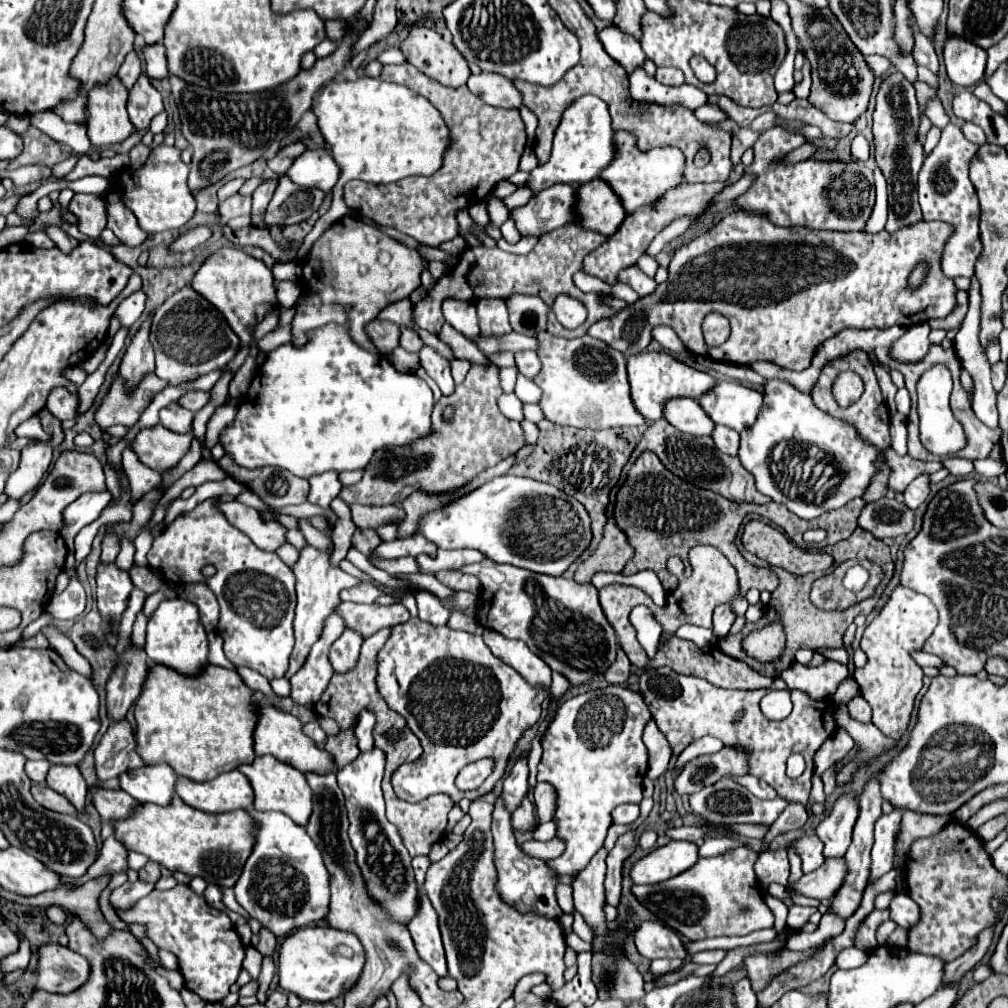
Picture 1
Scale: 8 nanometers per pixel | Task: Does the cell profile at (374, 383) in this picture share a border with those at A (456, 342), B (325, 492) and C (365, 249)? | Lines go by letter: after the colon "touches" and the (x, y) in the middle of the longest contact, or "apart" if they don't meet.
A: apart
B: touches (324, 472)
C: touches (338, 325)

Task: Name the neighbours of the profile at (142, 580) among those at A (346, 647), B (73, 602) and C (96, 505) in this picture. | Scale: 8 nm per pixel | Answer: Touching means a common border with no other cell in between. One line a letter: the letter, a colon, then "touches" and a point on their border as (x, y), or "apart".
A: apart
B: apart
C: apart

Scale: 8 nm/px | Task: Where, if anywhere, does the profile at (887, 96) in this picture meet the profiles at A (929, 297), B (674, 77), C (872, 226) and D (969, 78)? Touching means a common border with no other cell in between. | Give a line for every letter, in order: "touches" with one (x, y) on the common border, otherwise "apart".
A: touches (903, 227)
B: apart
C: touches (887, 194)
D: apart

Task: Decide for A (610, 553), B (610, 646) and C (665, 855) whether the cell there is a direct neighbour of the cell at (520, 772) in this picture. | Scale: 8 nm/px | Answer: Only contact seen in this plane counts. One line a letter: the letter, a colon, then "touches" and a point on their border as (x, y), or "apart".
A: apart
B: apart
C: apart

